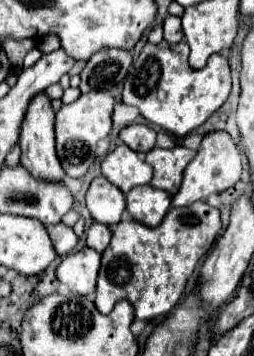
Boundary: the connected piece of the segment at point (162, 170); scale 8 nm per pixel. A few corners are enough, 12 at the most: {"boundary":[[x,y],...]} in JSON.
{"boundary":[[154,147],[144,159],[154,167],[150,185],[174,195],[196,151]]}

